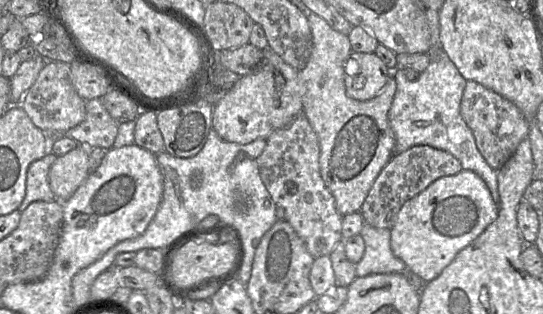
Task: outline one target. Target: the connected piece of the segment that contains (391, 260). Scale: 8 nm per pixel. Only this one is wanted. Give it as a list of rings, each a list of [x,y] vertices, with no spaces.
[[[364,222],[360,235],[365,242],[365,252],[356,264],[356,276],[400,273],[404,275],[406,264],[391,249],[391,229],[375,228]]]

